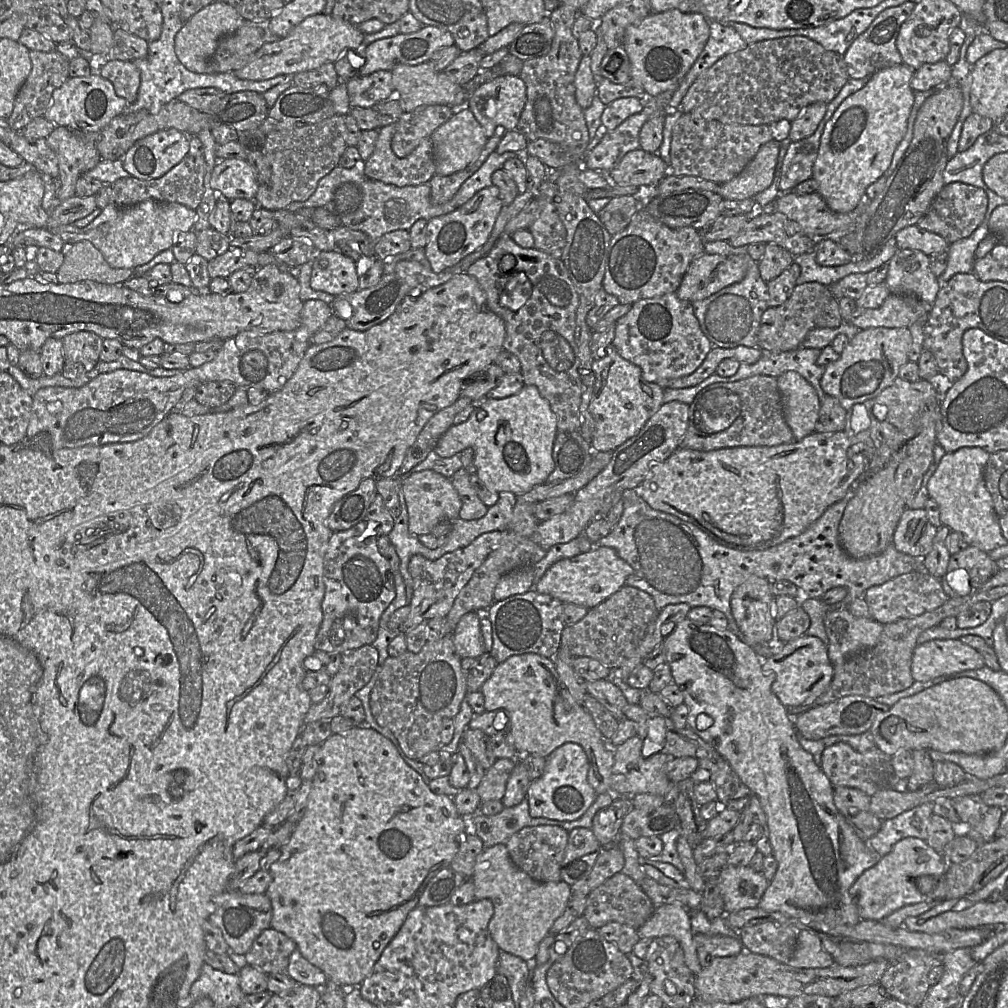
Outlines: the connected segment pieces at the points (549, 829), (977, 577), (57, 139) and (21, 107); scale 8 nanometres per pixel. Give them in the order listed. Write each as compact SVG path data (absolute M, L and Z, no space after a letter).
M557 825L526 826L506 843L509 855L516 866L537 881L561 881L561 865L568 843L569 831Z
M972 545L950 556L947 570L941 580L945 580L947 584L947 574L958 569L967 571L972 588L982 585L998 571L997 563L987 552Z
M56 126L46 140L58 158L58 204L75 195L77 180L93 169L102 158L93 142L83 141L72 130L63 126Z
M30 50L29 55L32 64L31 72L20 88L14 102L13 111L7 119L9 127L14 131L20 131L35 118L43 116L49 106L54 90L59 88L68 78L70 78L70 60L59 52Z

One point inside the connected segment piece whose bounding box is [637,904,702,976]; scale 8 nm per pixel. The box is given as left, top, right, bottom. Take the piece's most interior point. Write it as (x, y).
(673, 920)

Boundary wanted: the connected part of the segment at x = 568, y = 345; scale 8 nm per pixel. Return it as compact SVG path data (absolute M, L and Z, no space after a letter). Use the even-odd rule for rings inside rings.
M502 234L488 254L476 260L466 273L477 279L486 294L488 308L504 321L506 336L503 349L514 354L519 359L524 385L536 386L540 395L549 402L551 410L557 417L558 431L580 431L580 403L583 384L579 373L578 347L574 337L579 295L563 261L536 248L523 248L511 236ZM519 273L524 273L528 278L532 286L532 292L521 308L511 310L501 305L500 295L508 281Z

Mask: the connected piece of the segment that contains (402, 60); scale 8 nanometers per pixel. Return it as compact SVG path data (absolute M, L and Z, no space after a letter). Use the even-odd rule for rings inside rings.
M425 25L415 33L379 39L364 48L366 62L358 75L392 71L399 64L421 64L429 61L435 51L452 45L455 40L449 31Z

